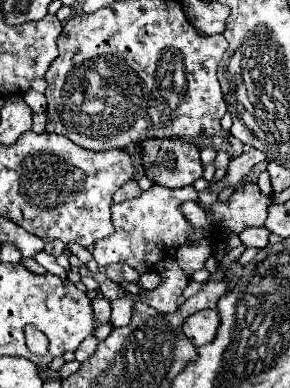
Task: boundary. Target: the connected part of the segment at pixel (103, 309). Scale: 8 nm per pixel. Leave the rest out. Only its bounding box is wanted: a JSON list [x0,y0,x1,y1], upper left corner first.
[92,298,112,320]

